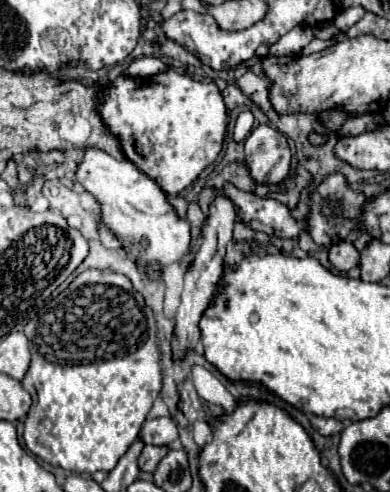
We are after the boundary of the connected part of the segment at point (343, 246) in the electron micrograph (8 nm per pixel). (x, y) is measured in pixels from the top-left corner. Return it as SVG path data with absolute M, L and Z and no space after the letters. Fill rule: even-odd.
M338 242L332 244L330 248L330 262L340 270L340 272L348 272L350 268L354 268L360 260L360 252L354 248L352 242Z

